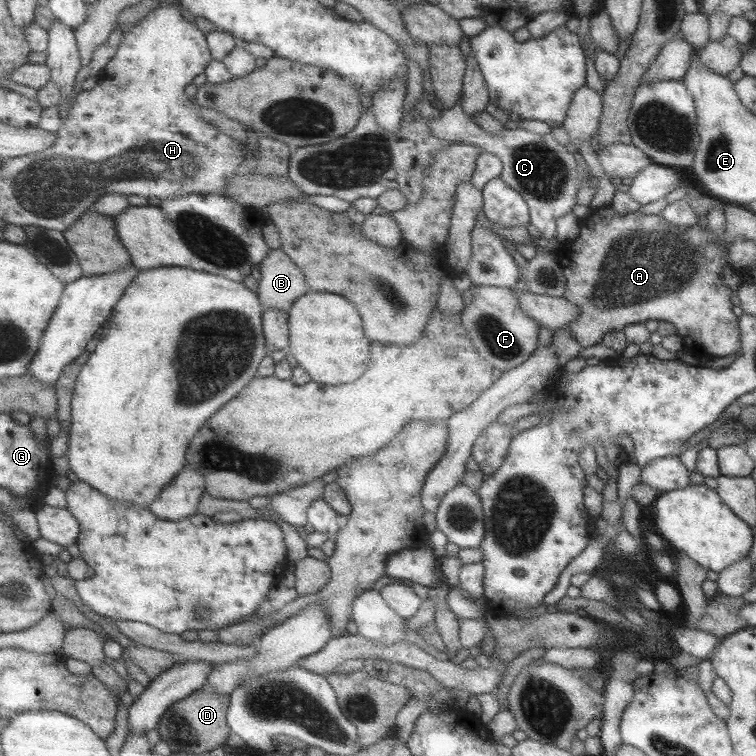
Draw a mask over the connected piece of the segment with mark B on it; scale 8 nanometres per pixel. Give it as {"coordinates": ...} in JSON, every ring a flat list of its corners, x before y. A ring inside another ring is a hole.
{"coordinates":[[271,249,261,264,258,295,266,309,291,311,295,302,310,291,306,274,282,249]]}

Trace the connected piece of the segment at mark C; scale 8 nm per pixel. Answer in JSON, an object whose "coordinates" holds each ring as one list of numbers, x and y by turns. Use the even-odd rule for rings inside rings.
{"coordinates":[[463,93,457,100,457,104,451,109,443,109,442,116,439,118,429,119,432,126,432,133,439,138,452,140,452,142,467,142,468,144,478,146,485,152,496,154,503,162,503,174,500,177,505,180,513,189,521,192,521,195,528,200,530,207,530,216,532,224,539,231,543,238,550,240,552,238,558,240,558,223,561,216,571,213,575,205,575,196,577,194,577,164,573,159,571,152,567,152,565,145,559,144,555,140,552,133,537,134,523,128,518,129,503,129,496,135,490,134,474,122,473,119,466,113,463,106]]}

